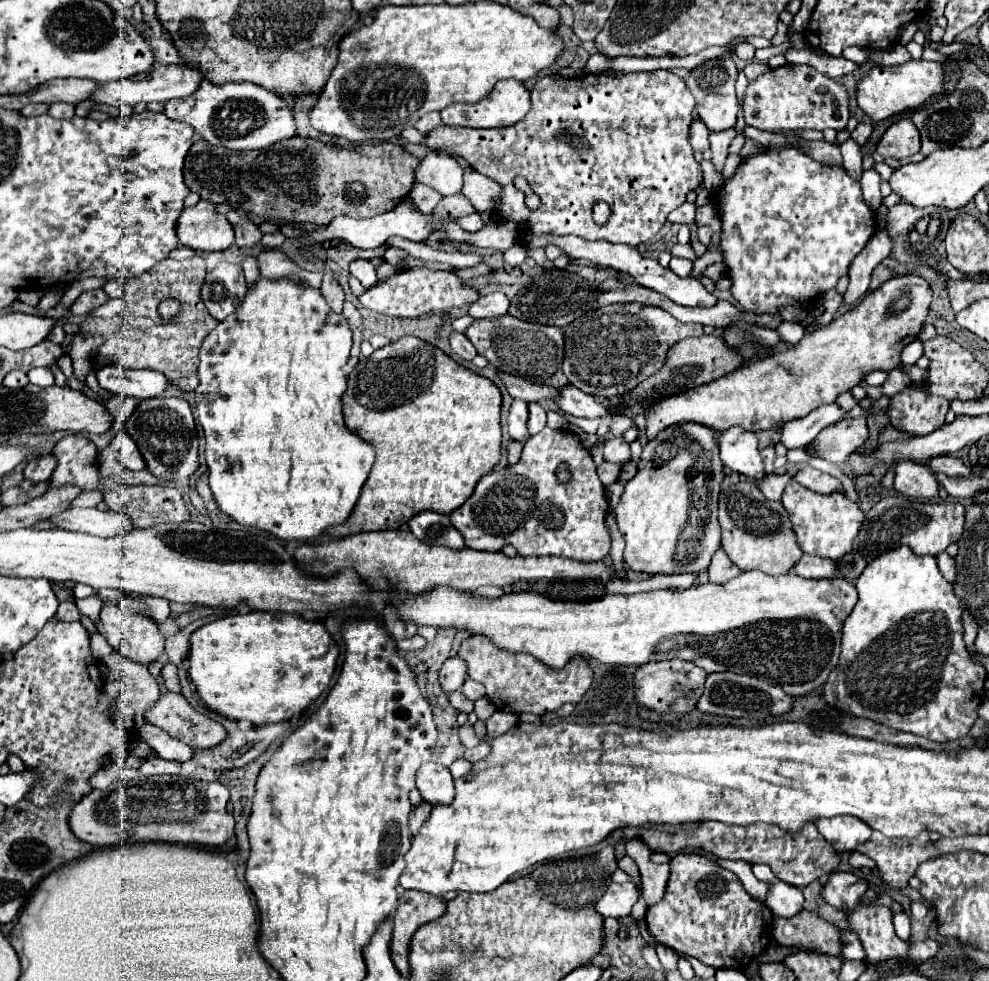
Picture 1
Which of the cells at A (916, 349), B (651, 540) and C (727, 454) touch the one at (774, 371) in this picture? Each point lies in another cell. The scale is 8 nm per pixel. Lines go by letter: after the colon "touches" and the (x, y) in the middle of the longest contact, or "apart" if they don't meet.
A: touches (904, 347)
B: touches (685, 422)
C: touches (739, 427)

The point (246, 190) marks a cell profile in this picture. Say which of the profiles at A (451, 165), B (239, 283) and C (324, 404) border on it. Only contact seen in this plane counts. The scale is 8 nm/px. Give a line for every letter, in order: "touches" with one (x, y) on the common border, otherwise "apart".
A: touches (413, 172)
B: apart
C: apart

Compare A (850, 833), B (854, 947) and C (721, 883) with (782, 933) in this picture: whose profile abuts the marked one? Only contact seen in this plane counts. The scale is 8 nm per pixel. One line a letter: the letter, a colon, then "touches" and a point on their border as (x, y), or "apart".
A: apart
B: touches (841, 944)
C: touches (771, 930)

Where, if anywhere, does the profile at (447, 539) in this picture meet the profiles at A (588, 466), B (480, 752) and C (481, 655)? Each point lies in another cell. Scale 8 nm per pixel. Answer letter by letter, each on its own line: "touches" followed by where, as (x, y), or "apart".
A: touches (457, 530)
B: apart
C: apart

